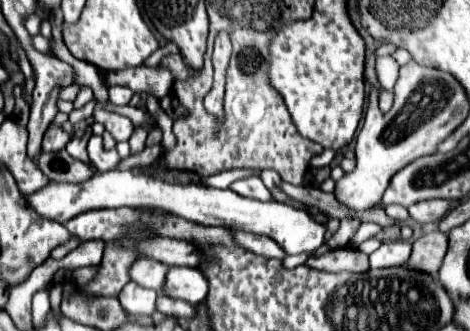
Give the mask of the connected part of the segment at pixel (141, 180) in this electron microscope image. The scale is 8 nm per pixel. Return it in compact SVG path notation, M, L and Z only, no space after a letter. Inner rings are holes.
M103 172L95 174L89 182L81 184L53 184L43 186L41 190L27 194L25 202L41 218L55 220L59 224L69 222L71 218L99 208L157 208L181 216L185 220L205 224L205 226L225 226L233 230L265 234L285 248L287 254L313 252L325 242L327 226L315 222L315 218L301 208L293 208L283 202L257 202L253 198L243 198L233 190L205 188L199 184L181 184L181 182L163 182L151 176L133 174L133 172Z

